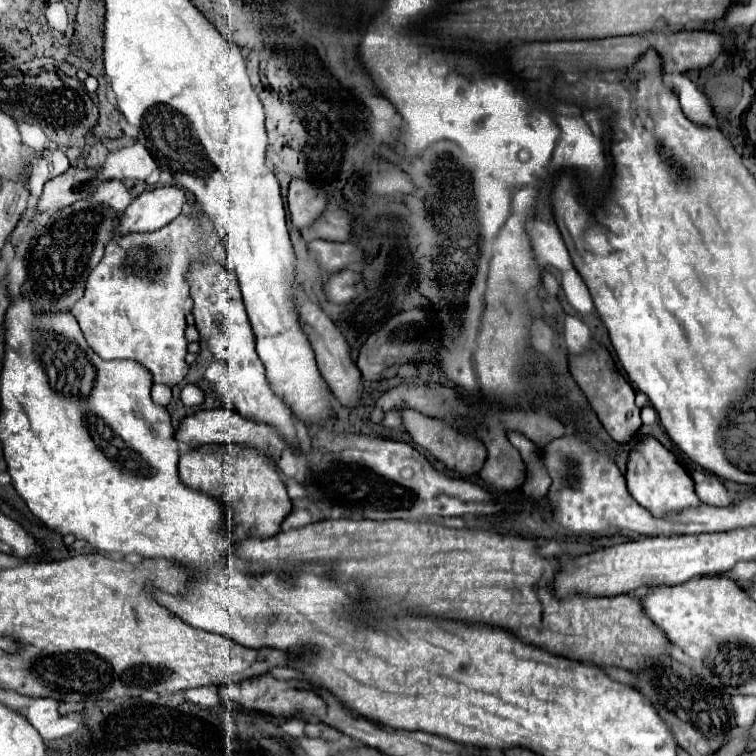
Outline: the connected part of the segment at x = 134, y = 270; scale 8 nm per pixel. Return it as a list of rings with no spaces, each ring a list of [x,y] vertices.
[[[179,216],[177,220],[169,222],[167,226],[155,230],[153,234],[127,234],[115,236],[111,244],[105,246],[103,260],[91,270],[87,288],[81,300],[71,308],[71,314],[77,318],[83,336],[87,338],[89,346],[103,358],[103,360],[137,360],[143,364],[155,382],[163,382],[167,386],[179,384],[187,374],[187,340],[185,340],[185,316],[193,308],[193,300],[189,296],[189,284],[185,280],[185,270],[191,260],[203,260],[205,256],[217,258],[231,270],[231,262],[227,256],[225,246],[217,240],[215,246],[209,244],[209,236],[203,232],[201,224],[189,216]]]

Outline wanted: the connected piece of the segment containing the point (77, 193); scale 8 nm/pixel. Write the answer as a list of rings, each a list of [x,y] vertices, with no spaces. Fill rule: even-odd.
[[[69,168],[63,176],[49,180],[43,188],[43,194],[37,200],[37,210],[61,210],[77,200],[87,198],[89,188],[95,184],[93,170]]]

